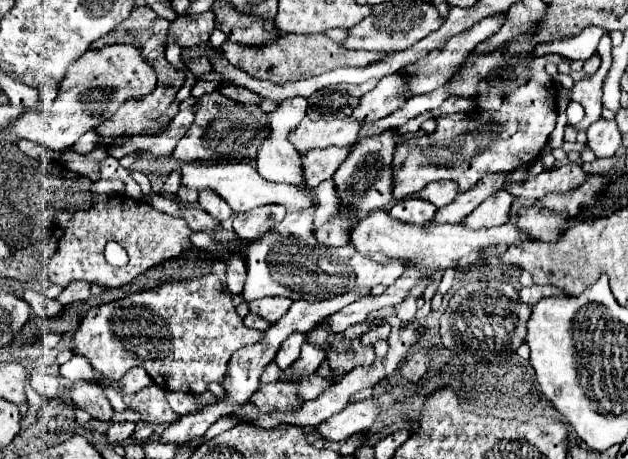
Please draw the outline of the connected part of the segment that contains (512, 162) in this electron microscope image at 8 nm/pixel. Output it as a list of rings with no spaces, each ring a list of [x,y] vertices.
[[[535,58],[533,62],[529,62],[529,70],[533,72],[533,78],[513,88],[509,94],[505,94],[501,110],[483,112],[483,114],[479,112],[479,116],[461,114],[461,112],[439,116],[435,118],[437,122],[435,132],[421,136],[417,140],[399,142],[393,154],[393,200],[403,200],[405,196],[411,196],[413,192],[423,190],[429,182],[435,182],[435,180],[455,180],[459,184],[459,190],[467,192],[479,182],[479,178],[483,178],[489,172],[511,172],[521,166],[527,166],[545,146],[557,122],[557,106],[553,106],[553,82],[545,72],[545,60]]]

